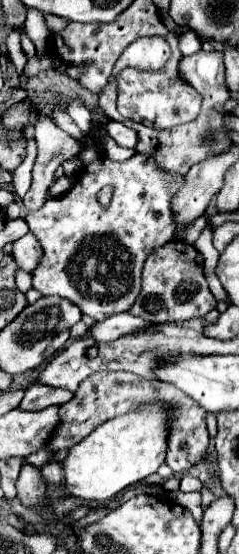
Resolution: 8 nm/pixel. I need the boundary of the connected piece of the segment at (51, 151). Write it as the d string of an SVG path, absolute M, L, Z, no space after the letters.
M39 115L35 119L35 141L39 153L33 167L33 185L29 193L21 199L27 211L37 211L39 207L43 207L45 193L53 185L55 169L65 159L81 153L81 143L61 131L47 115Z

